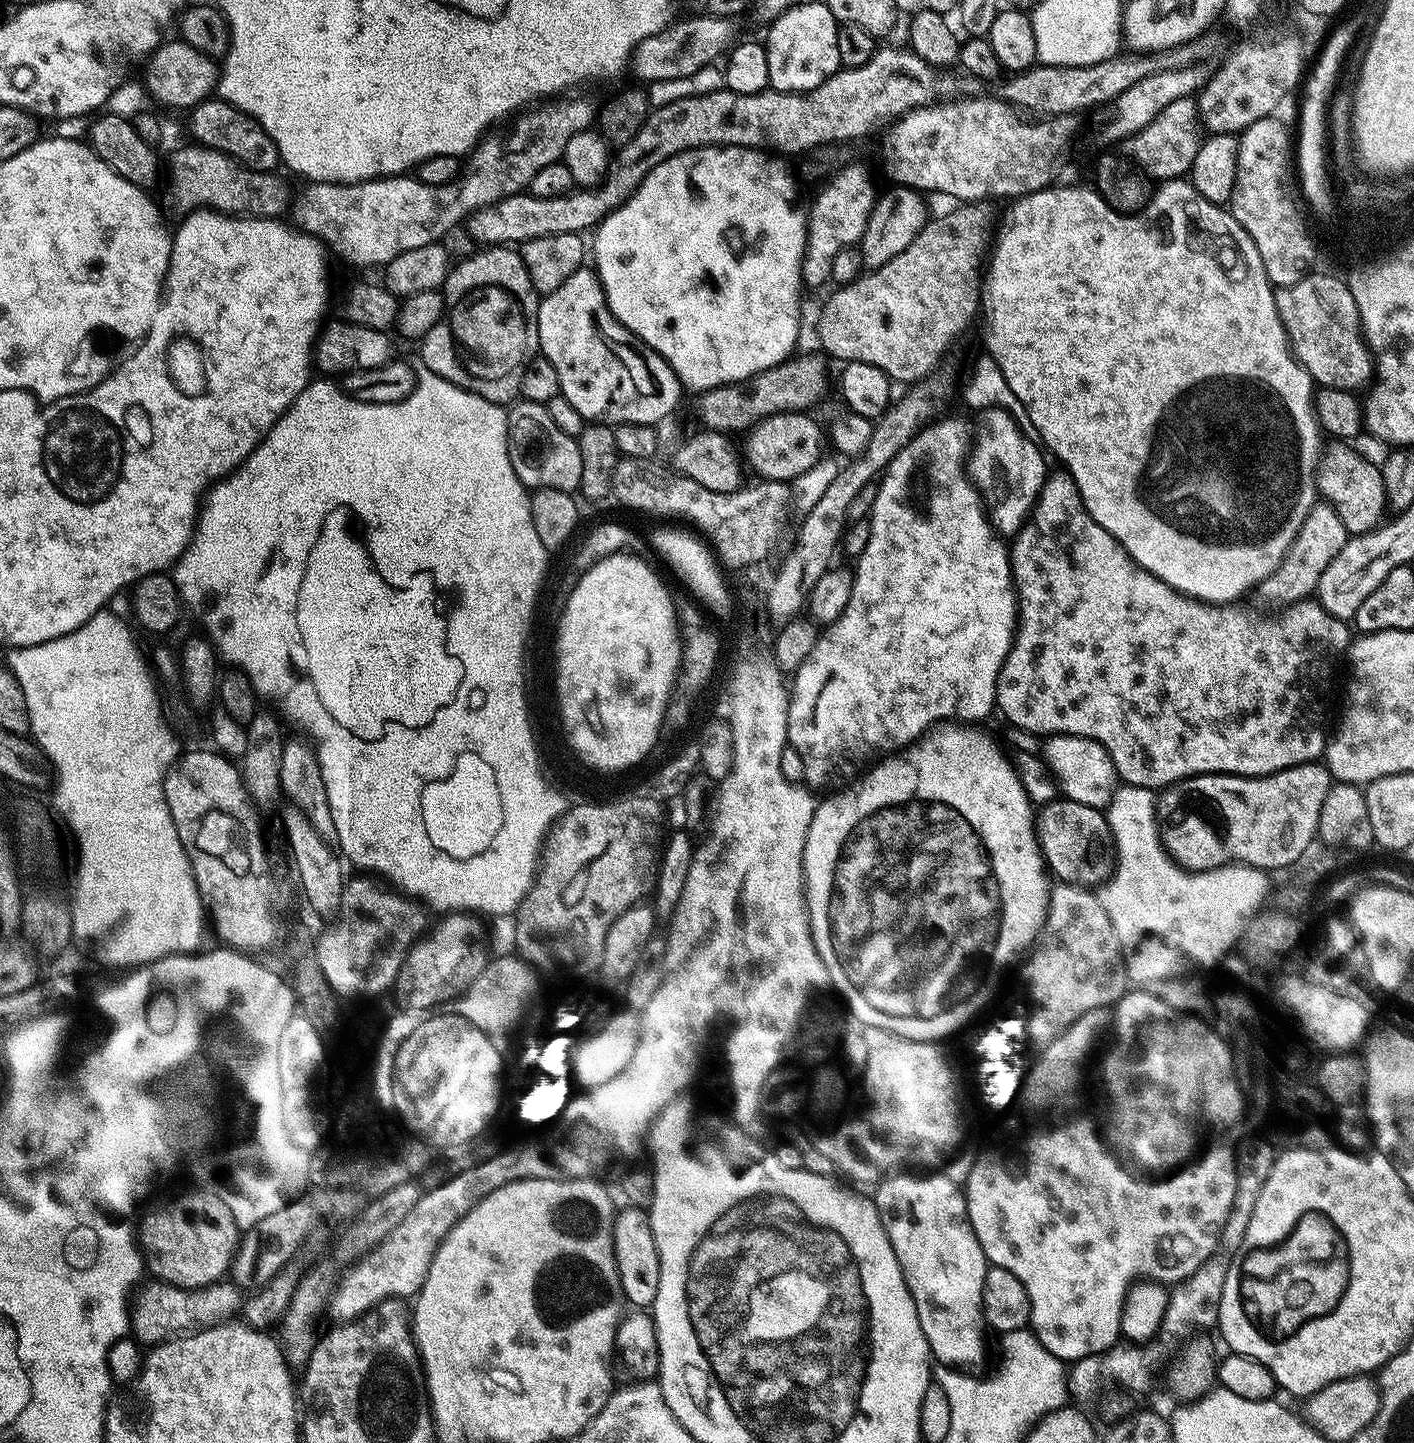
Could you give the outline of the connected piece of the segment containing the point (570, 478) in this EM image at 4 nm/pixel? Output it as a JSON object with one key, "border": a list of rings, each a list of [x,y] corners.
{"border":[[[520,398],[507,409],[507,414],[510,462],[524,487],[529,490],[553,488],[575,493],[582,478],[582,454],[577,437],[560,430],[543,404]]]}

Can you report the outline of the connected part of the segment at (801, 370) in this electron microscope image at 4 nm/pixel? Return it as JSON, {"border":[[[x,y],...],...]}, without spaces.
{"border":[[[823,355],[799,356],[782,361],[770,370],[762,370],[733,384],[718,384],[707,389],[700,400],[700,420],[705,429],[733,434],[751,429],[753,424],[783,412],[804,412],[815,409],[828,392],[828,364]]]}

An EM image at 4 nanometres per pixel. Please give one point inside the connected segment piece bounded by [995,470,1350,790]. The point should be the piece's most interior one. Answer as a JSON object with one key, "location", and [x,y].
{"location":[1170,686]}

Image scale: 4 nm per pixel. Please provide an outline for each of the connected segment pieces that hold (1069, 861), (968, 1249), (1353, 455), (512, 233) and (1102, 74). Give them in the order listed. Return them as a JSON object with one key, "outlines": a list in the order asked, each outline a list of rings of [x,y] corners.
{"outlines":[[[[1067,798],[1054,799],[1039,809],[1038,835],[1047,867],[1057,881],[1078,884],[1082,888],[1092,890],[1111,878],[1116,867],[1116,846],[1112,843],[1108,817],[1101,809],[1091,808],[1082,802],[1074,802]]],[[[943,1174],[904,1175],[890,1175],[875,1185],[874,1199],[882,1226],[914,1298],[929,1352],[941,1365],[975,1369],[972,1367],[984,1360],[982,1286],[990,1265],[972,1229],[965,1193],[961,1185]]],[[[1332,442],[1332,444],[1323,449],[1322,455],[1318,461],[1316,469],[1316,486],[1317,493],[1338,513],[1345,530],[1352,536],[1361,536],[1364,532],[1371,532],[1377,527],[1383,519],[1382,514],[1386,512],[1386,501],[1384,499],[1384,483],[1382,482],[1382,474],[1379,467],[1368,460],[1363,460],[1358,453],[1351,447],[1348,442]]],[[[605,179],[593,191],[597,191],[593,196],[587,196],[584,193],[587,191],[584,190],[576,190],[562,196],[538,196],[535,194],[507,196],[504,200],[499,200],[497,204],[491,204],[472,213],[466,221],[466,229],[468,228],[476,239],[485,240],[483,243],[488,246],[507,244],[520,246],[525,240],[542,238],[550,234],[587,233],[587,228],[595,229],[605,216],[611,214],[622,203],[620,184],[612,179]]],[[[1117,54],[1102,62],[1090,66],[1050,66],[1040,64],[1013,75],[1012,80],[1004,84],[1003,99],[1017,109],[1030,108],[1041,117],[1047,118],[1068,113],[1083,114],[1087,108],[1096,108],[1099,104],[1111,105],[1123,92],[1130,90],[1134,82],[1142,82],[1158,70],[1173,67],[1174,60],[1168,54]]]]}

